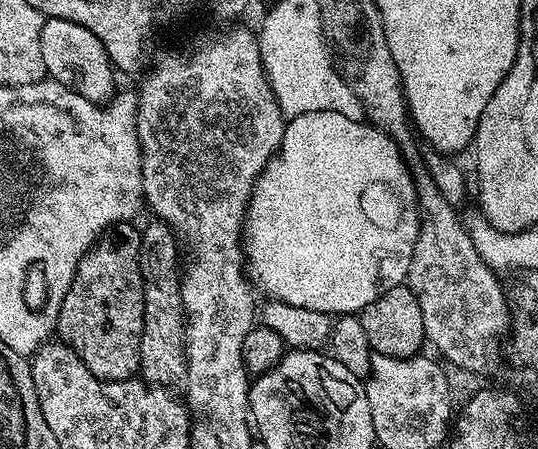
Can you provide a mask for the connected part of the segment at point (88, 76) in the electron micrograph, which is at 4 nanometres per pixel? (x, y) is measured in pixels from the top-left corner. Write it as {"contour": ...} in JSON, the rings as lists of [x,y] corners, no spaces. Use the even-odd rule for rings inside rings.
{"contour":[[[46,17],[40,30],[40,50],[46,75],[50,79],[75,90],[89,101],[101,104],[112,97],[116,78],[114,66],[106,48],[86,27],[67,19]]]}

